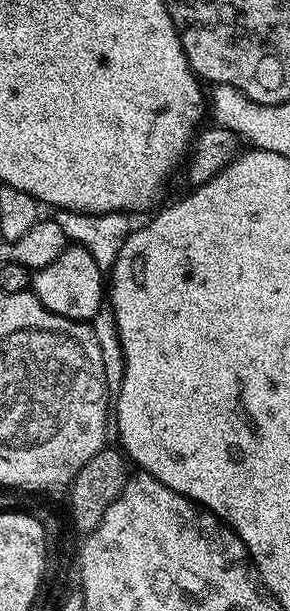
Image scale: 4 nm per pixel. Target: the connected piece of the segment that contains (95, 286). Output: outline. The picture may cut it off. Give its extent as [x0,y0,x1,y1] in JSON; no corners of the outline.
[30,243,105,322]

